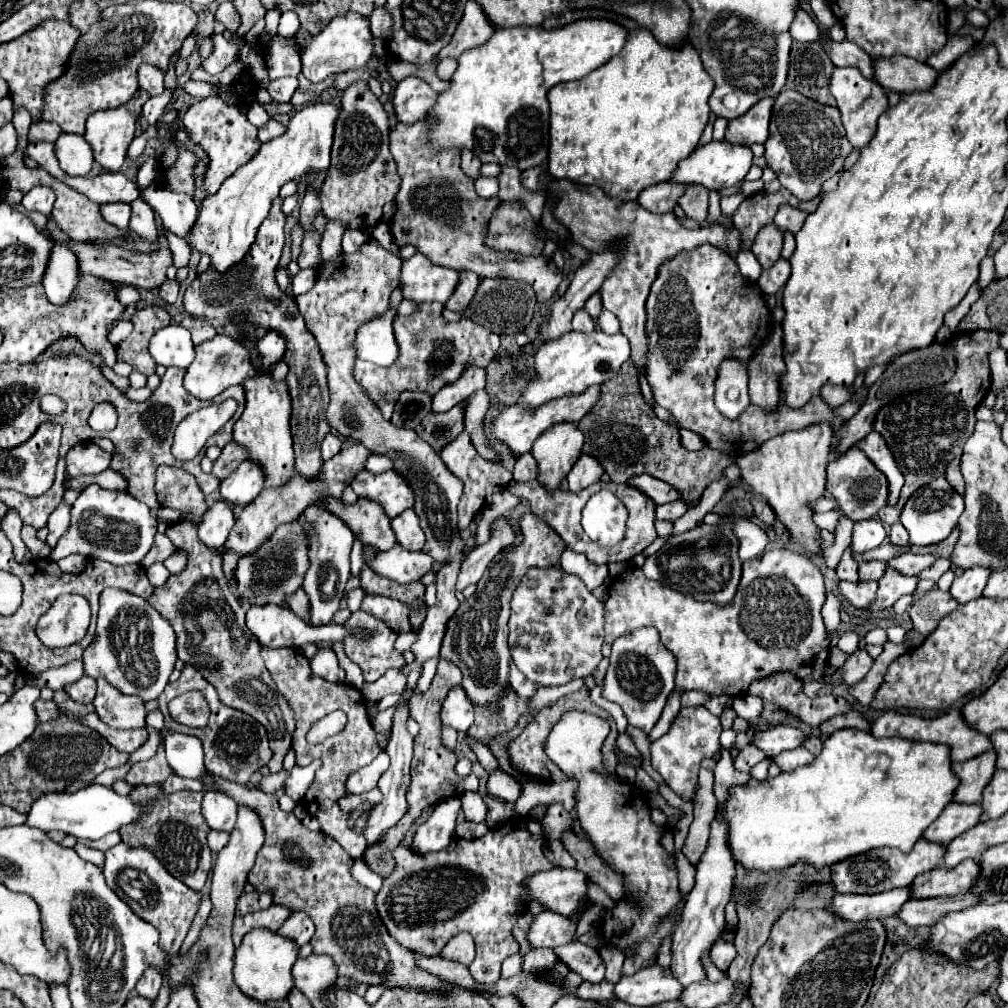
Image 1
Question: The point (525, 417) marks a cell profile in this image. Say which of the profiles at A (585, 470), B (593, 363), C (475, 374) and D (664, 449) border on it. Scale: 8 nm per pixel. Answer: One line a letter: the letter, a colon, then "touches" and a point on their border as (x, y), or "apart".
A: apart
B: touches (557, 398)
C: apart
D: touches (593, 406)

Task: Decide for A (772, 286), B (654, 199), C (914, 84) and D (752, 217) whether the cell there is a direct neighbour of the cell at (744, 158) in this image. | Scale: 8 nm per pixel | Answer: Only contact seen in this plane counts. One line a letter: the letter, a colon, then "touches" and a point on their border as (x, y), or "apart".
A: apart
B: touches (680, 181)
C: apart
D: apart

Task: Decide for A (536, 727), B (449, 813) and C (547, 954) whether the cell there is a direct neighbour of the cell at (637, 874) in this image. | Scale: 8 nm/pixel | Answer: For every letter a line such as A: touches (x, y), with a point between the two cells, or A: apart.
A: touches (554, 725)
B: apart
C: apart

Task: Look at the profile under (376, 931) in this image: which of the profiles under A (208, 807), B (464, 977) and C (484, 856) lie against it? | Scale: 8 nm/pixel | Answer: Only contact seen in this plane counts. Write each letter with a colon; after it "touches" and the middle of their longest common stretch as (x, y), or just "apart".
A: touches (228, 795)
B: touches (429, 972)
C: touches (387, 928)

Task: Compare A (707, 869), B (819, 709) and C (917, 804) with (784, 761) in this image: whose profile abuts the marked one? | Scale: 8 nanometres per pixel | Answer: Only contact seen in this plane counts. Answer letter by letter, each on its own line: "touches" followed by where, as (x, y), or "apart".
A: apart
B: apart
C: touches (798, 767)

